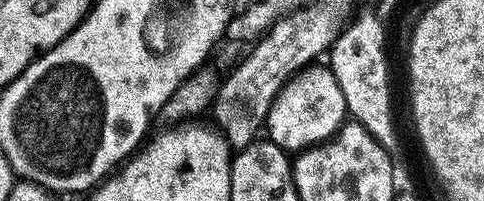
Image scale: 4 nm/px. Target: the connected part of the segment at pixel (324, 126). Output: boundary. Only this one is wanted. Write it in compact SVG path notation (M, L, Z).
M306 66L286 80L269 107L269 117L265 119L268 139L290 154L332 140L347 120L343 90L339 90L335 74L327 66L317 67Z

